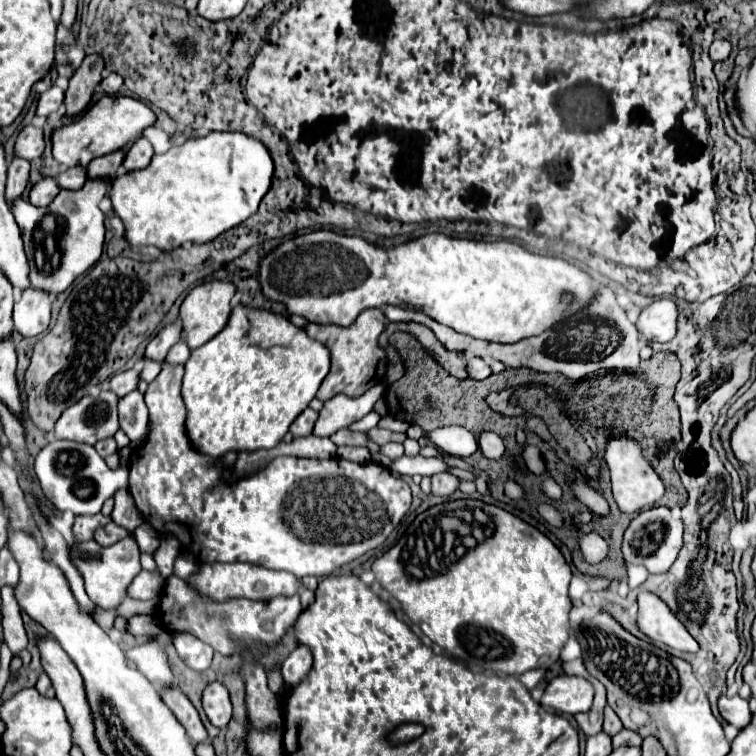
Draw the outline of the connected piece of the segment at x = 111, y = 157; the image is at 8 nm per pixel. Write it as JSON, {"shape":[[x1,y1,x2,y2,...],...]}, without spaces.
{"shape":[[128,147,118,149,116,153,108,153,104,157,96,157,96,161,90,161,88,165,88,177,106,177,106,179,114,179,118,167,122,165,124,157,126,157]]}

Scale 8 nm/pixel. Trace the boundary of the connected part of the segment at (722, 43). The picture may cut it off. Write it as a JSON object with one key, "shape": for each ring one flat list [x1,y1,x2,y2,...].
{"shape":[[718,39,718,41,714,41,714,43,710,45,710,59,712,59,712,61,724,61,724,59,728,59,730,51,732,51,730,41]]}

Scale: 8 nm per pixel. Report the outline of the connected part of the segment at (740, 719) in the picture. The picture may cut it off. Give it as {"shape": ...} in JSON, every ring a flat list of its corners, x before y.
{"shape":[[722,695,720,701,718,701,718,707,720,707,720,715,730,725,734,725,736,729,744,729,748,725,748,721,752,719,752,713,748,709,748,701,740,699,738,695,734,695,732,699,726,697,726,695]]}

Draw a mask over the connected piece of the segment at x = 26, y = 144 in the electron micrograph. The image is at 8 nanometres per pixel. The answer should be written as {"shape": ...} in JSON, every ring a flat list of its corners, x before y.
{"shape":[[26,125,20,133,18,133,18,139,16,139,16,145,14,145,14,155,20,157,20,159,38,159,44,151,44,135,42,135,42,129,36,129,32,125]]}

